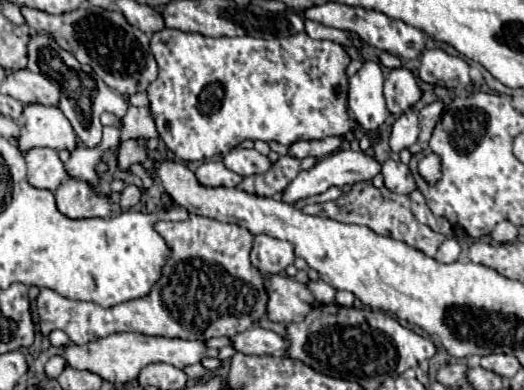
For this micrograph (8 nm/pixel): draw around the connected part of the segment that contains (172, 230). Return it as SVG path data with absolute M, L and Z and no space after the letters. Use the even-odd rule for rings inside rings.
M190 214L186 220L180 222L156 222L154 228L172 248L172 256L168 258L162 270L162 278L154 284L152 292L146 298L102 308L94 302L70 300L50 288L42 288L36 300L42 334L48 336L52 330L60 328L68 334L68 338L74 344L86 344L114 332L138 332L146 336L182 338L182 340L202 340L202 338L210 340L214 336L234 336L236 332L244 332L266 314L264 278L248 260L254 236L246 228L238 224L224 224L198 214Z

